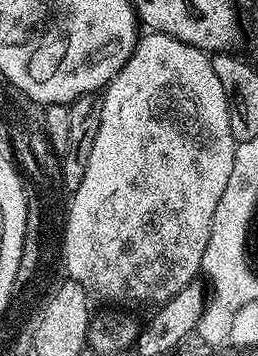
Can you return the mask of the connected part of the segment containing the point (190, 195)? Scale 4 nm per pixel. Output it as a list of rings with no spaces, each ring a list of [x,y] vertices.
[[[145,32],[137,40],[136,50],[130,59],[118,71],[118,75],[108,84],[102,93],[102,124],[98,127],[98,136],[94,138],[94,148],[90,151],[92,162],[88,165],[88,175],[81,185],[80,194],[73,205],[71,225],[68,227],[68,261],[72,273],[87,285],[87,292],[93,298],[110,299],[120,305],[152,305],[159,307],[168,301],[182,287],[197,280],[202,273],[202,255],[206,255],[206,243],[210,243],[210,227],[214,227],[214,211],[218,211],[218,202],[234,166],[237,139],[230,131],[230,111],[226,91],[214,75],[212,58],[203,49],[190,43],[182,43],[165,33]]]

